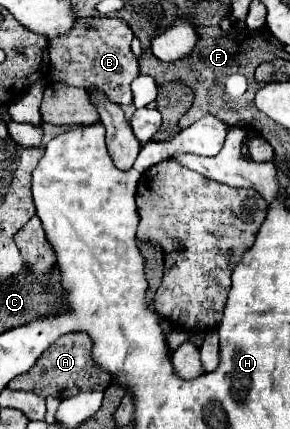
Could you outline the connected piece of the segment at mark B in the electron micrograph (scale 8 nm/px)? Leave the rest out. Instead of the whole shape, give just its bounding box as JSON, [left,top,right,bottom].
[50,17,140,105]

